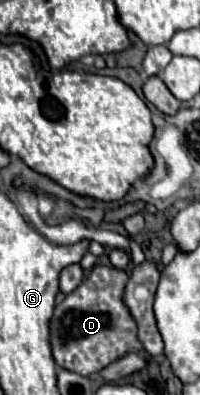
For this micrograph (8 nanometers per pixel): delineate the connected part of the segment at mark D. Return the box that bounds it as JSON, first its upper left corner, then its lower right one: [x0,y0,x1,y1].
[50,266,140,376]

